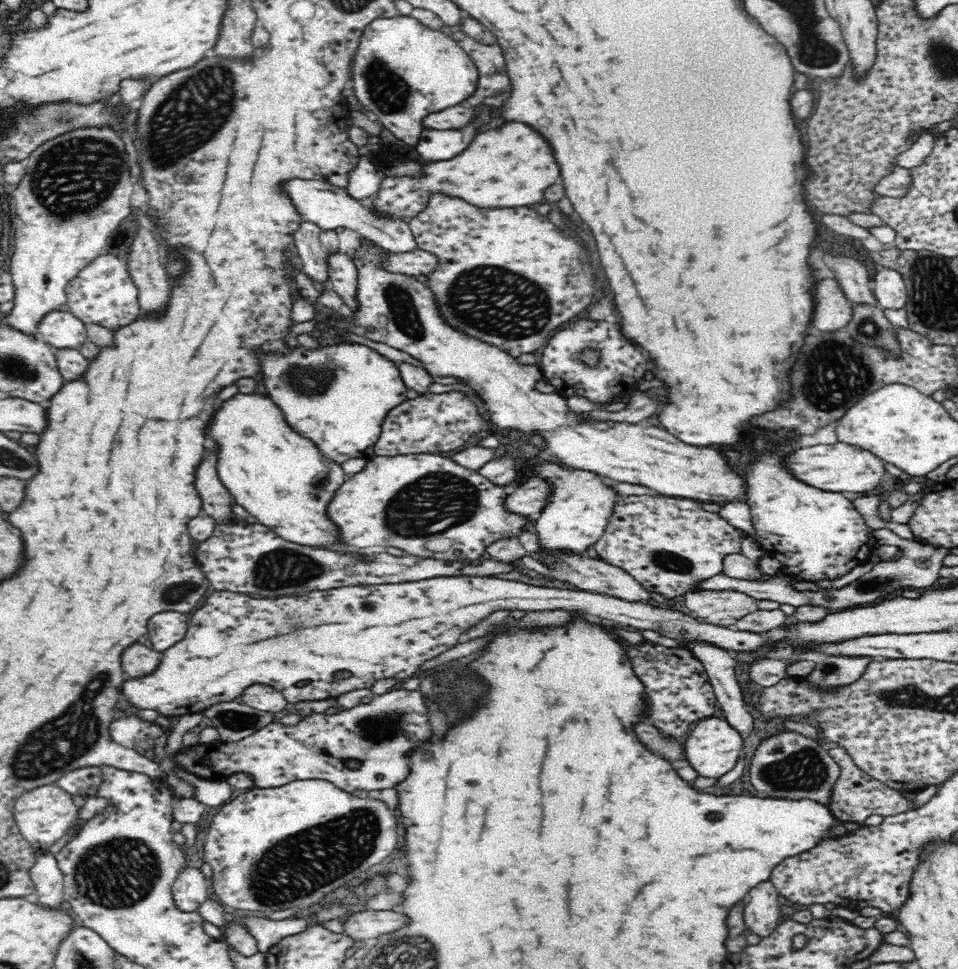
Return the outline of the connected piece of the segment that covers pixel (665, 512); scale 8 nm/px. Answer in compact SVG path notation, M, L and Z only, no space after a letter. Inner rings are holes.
M652 494L623 496L616 502L614 512L604 534L594 545L596 554L608 564L618 566L630 573L649 592L658 592L664 598L674 598L694 591L698 582L704 582L722 573L724 558L741 552L742 535L728 524L719 513L702 509L698 500Z

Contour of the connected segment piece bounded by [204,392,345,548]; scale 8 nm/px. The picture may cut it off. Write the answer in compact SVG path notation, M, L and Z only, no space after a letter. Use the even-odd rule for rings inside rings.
M237 393L221 403L204 430L218 445L218 477L230 491L234 502L241 504L250 514L273 530L280 538L304 546L328 548L332 544L342 546L338 525L328 517L328 504L336 490L344 484L344 469L317 449L308 438L300 438L280 414L280 408L269 398L254 394Z

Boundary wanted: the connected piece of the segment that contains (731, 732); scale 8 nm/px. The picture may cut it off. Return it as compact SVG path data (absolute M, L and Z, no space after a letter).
M711 716L694 724L692 730L683 739L683 746L686 760L698 772L698 776L719 779L736 766L736 761L743 754L744 740L726 719Z

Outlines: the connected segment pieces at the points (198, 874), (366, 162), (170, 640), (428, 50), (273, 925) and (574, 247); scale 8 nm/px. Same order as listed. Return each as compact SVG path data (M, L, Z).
M186 867L172 886L174 904L182 912L195 912L208 900L208 884L200 869Z
M361 156L356 168L348 173L346 190L355 200L368 199L381 190L380 182L384 176L384 172L372 162L370 157Z
M172 610L160 612L148 624L148 636L159 653L168 650L184 638L188 630L188 615Z
M399 14L392 18L375 18L375 20L363 30L362 36L360 37L359 47L351 62L351 78L349 86L353 87L353 94L358 99L358 102L360 102L360 107L363 110L369 110L376 114L378 122L382 123L385 128L390 130L396 138L403 140L408 145L416 146L421 132L425 129L425 126L422 124L422 118L426 118L428 114L440 112L440 110L446 110L447 108L450 108L450 106L456 106L456 104L460 104L462 100L466 100L466 98L476 90L478 79L479 74L475 62L461 46L456 44L455 40L452 40L451 35L446 35L438 30L432 30L412 15L403 16Z
M239 916L242 925L256 938L258 950L265 953L278 942L292 934L300 933L308 928L308 921L300 919L265 919L263 916Z
M434 194L428 206L409 220L412 236L417 248L436 255L437 267L426 275L427 287L435 296L437 309L450 327L497 346L514 358L530 354L544 346L550 332L562 322L570 321L594 300L594 266L582 244L568 236L564 230L556 228L546 216L534 210L520 208L478 208L470 206L460 198L451 195Z

